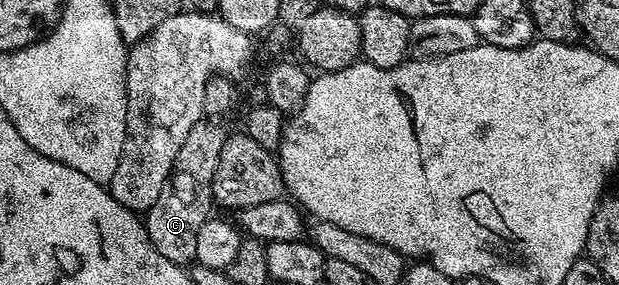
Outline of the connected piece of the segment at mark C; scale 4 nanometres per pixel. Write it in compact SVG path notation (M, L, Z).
M201 119L190 127L182 151L172 168L172 176L166 186L166 192L151 206L144 217L145 233L170 263L188 267L195 262L198 251L198 231L214 213L212 180L214 171L218 171L218 159L222 143L230 136L230 129L220 119Z

